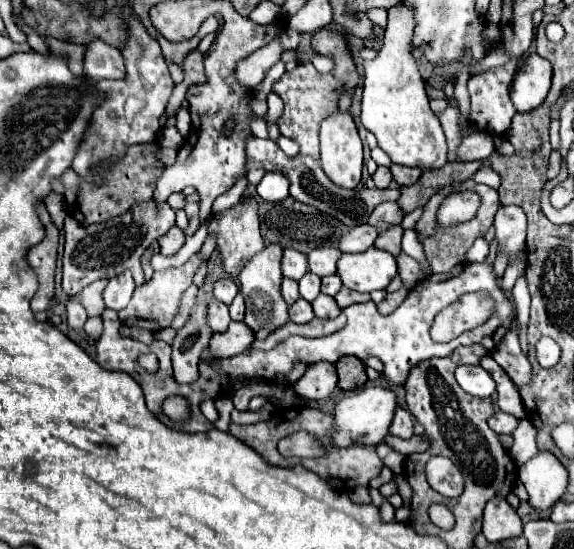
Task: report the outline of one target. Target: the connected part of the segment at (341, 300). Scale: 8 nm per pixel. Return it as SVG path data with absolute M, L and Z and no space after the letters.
M341 288L339 294L335 296L335 302L339 308L347 308L351 304L357 304L357 302L367 302L369 300L369 294L359 294L359 292L353 292L353 290L345 290Z

